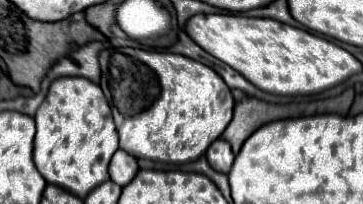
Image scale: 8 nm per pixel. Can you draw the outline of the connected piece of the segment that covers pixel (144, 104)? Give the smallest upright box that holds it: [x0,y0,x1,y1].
[100,47,234,165]

